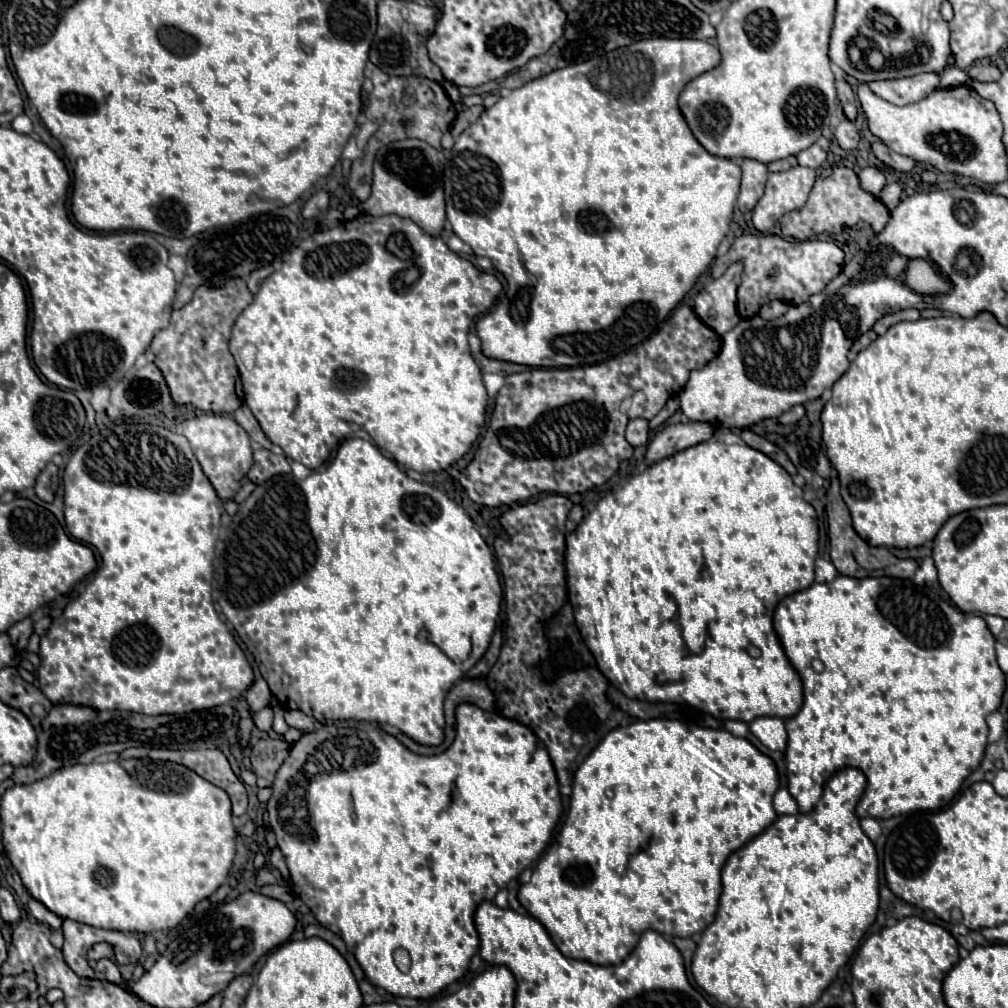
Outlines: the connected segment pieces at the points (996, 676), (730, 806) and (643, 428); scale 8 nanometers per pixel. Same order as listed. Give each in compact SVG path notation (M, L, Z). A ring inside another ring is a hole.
M838 576L832 582L824 582L824 584L812 584L810 588L796 592L792 596L786 596L776 612L774 612L774 630L784 646L784 652L788 656L788 660L792 662L792 666L796 668L796 672L802 678L804 684L804 704L800 708L798 714L794 714L792 718L786 718L786 732L788 732L788 748L786 748L786 768L788 768L788 792L794 796L794 800L798 802L800 812L810 812L818 798L822 796L822 788L824 782L828 780L828 776L844 766L852 766L864 772L868 786L864 790L864 796L860 798L858 804L858 818L892 818L898 814L906 814L906 812L914 812L914 810L934 810L940 808L944 804L948 804L948 800L952 800L964 778L974 772L984 756L984 748L986 748L986 736L988 736L988 726L986 726L986 714L994 712L1000 706L1000 698L1004 692L1004 672L1000 670L998 662L996 662L996 654L994 654L994 636L988 632L986 622L982 616L968 616L964 612L954 610L940 594L934 594L932 590L918 590L916 586L912 586L910 582L902 582L902 580L892 580L892 578L848 578L848 576ZM814 658L820 658L824 662L824 670L822 672L814 672L810 662Z
M664 718L638 720L638 722L628 724L626 730L616 728L592 750L592 754L576 770L572 796L570 796L570 810L564 820L564 826L560 834L556 836L554 844L550 844L546 854L536 864L530 882L520 886L518 902L548 930L552 942L558 946L558 950L566 958L586 960L586 962L602 964L602 966L620 964L636 946L644 930L654 930L664 936L682 936L682 938L702 932L714 920L714 914L718 908L718 898L722 892L720 870L726 858L734 850L738 850L744 842L748 842L750 838L766 830L770 822L776 820L776 812L772 808L772 796L776 790L778 790L778 774L776 774L774 762L768 756L764 756L758 748L754 748L746 738L738 738L726 730L688 726L678 720L664 720Z
M634 418L626 426L626 440L632 446L646 444L648 442L648 434L650 434L650 428L648 428L648 420L644 420L644 418Z

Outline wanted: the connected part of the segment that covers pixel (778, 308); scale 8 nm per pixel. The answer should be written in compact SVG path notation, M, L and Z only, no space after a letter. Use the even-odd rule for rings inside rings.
M774 300L774 302L770 302L768 306L764 306L764 308L762 308L762 316L764 316L764 318L768 318L768 320L772 320L772 318L782 316L782 314L786 312L786 308L788 308L788 304L786 304L786 302L778 302L778 300Z

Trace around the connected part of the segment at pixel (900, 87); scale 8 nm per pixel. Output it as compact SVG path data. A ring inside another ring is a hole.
M916 74L910 78L894 78L894 80L874 80L868 82L870 90L888 100L896 106L906 106L910 102L916 102L918 98L924 98L932 90L938 88L938 76L936 74Z

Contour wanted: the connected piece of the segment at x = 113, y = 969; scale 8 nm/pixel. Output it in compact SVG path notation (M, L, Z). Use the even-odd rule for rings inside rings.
M108 958L98 960L98 966L94 968L94 972L96 972L96 978L98 980L108 980L108 982L114 982L114 984L120 984L122 982L120 972L118 972L118 966L112 960L108 960Z

